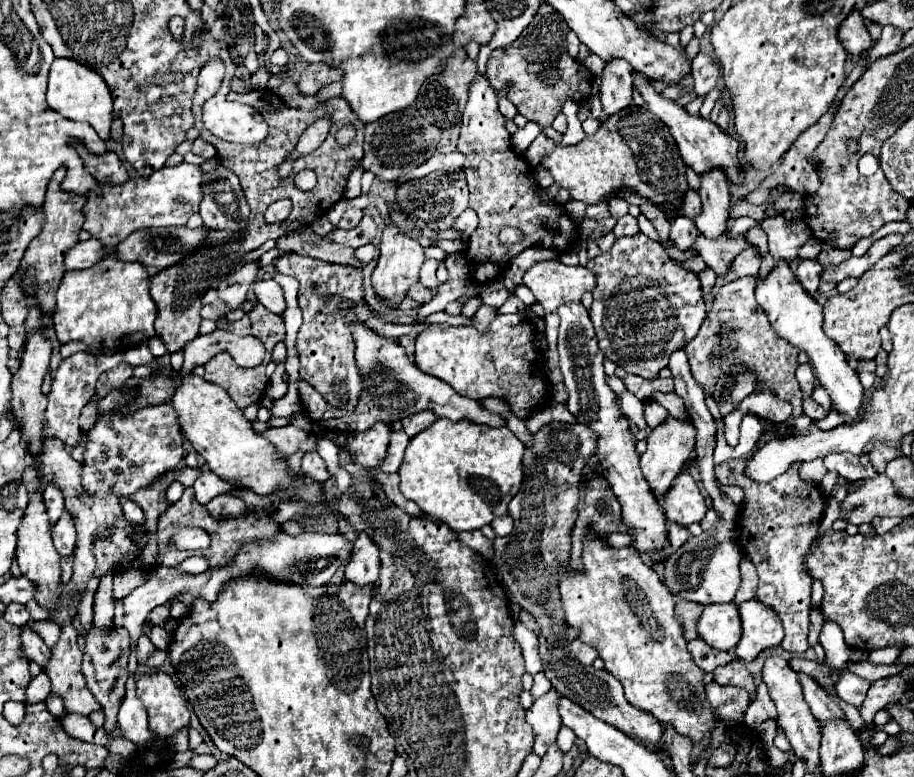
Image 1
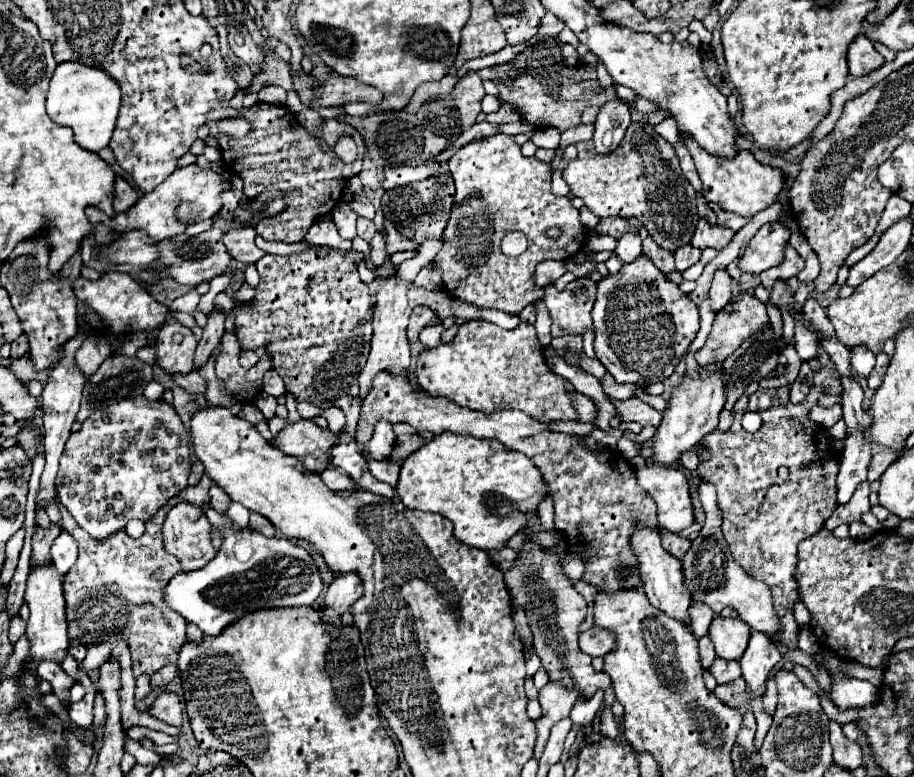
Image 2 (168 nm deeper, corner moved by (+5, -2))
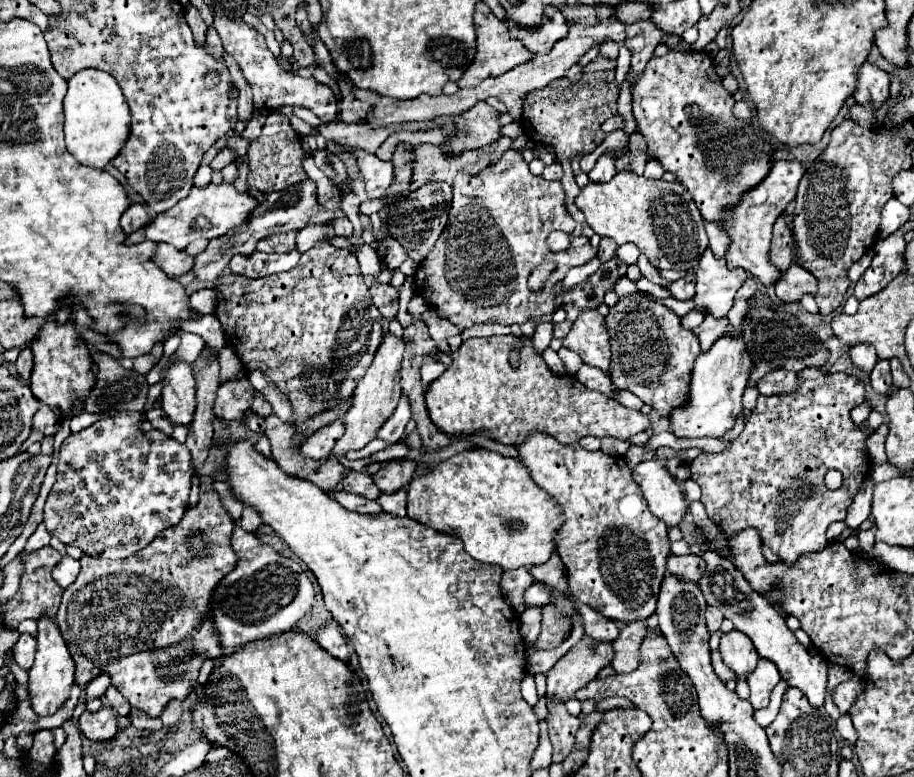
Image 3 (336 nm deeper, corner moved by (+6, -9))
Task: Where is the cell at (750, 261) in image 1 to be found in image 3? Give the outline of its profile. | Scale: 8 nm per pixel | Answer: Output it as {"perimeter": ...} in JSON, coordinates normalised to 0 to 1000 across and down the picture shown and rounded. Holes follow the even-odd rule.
{"perimeter":[[[850,281],[848,291],[846,291],[846,311],[844,311],[844,337],[852,345],[852,347],[861,347],[868,337],[868,299],[865,291],[859,286],[859,281]]]}

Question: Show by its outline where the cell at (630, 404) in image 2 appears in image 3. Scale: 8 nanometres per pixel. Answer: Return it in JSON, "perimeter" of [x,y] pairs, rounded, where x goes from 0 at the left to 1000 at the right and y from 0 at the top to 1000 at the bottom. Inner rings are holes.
{"perimeter":[[[566,432],[513,435],[496,453],[493,471],[465,505],[469,538],[489,561],[531,561],[548,571],[570,571],[579,559],[594,556],[609,569],[629,571],[638,561],[671,561],[688,566],[712,548],[710,535],[699,528],[688,528],[675,515],[644,502],[629,484],[605,481],[574,435],[570,471],[563,476],[557,468],[557,453]]]}

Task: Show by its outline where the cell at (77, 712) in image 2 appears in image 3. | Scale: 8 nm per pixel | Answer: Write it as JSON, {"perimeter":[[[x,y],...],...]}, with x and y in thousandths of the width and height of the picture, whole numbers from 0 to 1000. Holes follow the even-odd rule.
{"perimeter":[[[117,914],[117,921],[91,916],[86,924],[86,940],[102,955],[121,952],[128,945],[128,919],[124,914]]]}

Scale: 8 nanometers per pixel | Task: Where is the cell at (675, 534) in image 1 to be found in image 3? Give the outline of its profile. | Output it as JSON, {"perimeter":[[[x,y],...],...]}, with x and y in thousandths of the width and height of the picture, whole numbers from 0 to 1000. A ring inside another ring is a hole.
{"perimeter":[[[754,713],[754,716],[732,716],[730,721],[730,736],[743,741],[749,749],[765,749],[767,739],[771,736],[771,721],[767,716]]]}

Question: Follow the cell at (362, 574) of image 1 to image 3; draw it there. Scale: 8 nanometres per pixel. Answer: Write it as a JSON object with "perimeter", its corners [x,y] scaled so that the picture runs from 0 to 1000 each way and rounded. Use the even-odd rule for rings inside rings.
{"perimeter":[[[360,795],[356,801],[356,806],[349,811],[349,819],[347,819],[347,826],[351,834],[356,834],[364,847],[373,849],[373,852],[382,852],[384,847],[384,831],[382,826],[373,819],[373,811],[371,811],[371,803]]]}

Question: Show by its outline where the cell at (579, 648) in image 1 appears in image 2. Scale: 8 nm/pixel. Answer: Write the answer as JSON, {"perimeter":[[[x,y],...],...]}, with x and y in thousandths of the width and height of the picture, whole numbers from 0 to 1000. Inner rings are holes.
{"perimeter":[[[648,807],[639,815],[635,815],[632,830],[635,830],[637,840],[641,840],[646,846],[659,846],[672,833],[672,817],[656,807]]]}

